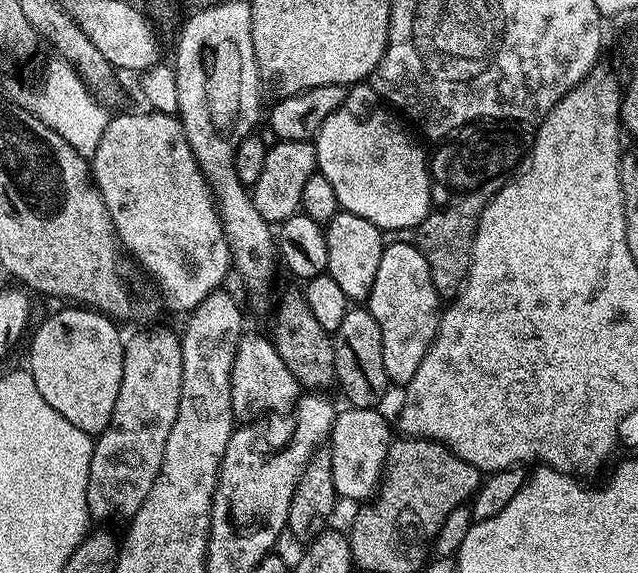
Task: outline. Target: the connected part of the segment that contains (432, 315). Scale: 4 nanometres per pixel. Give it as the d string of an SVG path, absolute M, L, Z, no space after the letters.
M391 243L384 248L377 267L377 279L373 279L371 296L365 305L381 327L383 358L390 367L392 378L406 378L415 373L421 359L425 359L435 334L439 332L439 293L440 290L431 282L429 263L425 263L425 255L421 255L418 244Z

